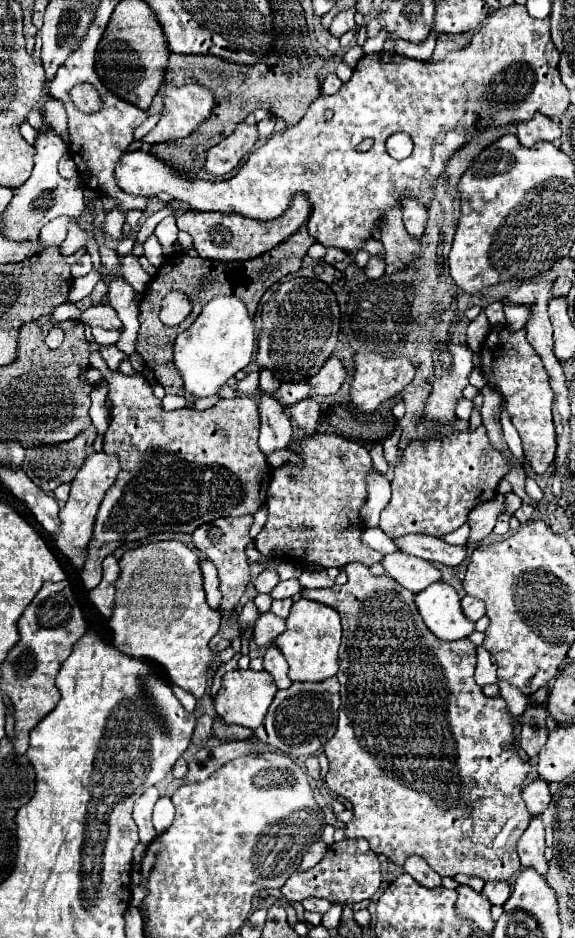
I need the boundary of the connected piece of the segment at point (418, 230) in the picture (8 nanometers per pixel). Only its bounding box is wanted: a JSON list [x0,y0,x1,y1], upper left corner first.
[403,197,427,239]

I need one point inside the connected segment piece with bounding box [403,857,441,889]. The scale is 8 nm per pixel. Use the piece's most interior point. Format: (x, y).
(417, 867)

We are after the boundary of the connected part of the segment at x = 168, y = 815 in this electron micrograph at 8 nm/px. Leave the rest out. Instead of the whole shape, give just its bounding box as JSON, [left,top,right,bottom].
[153,797,175,833]

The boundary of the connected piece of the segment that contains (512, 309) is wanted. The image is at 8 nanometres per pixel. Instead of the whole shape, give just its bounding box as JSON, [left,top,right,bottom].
[503,303,531,329]

